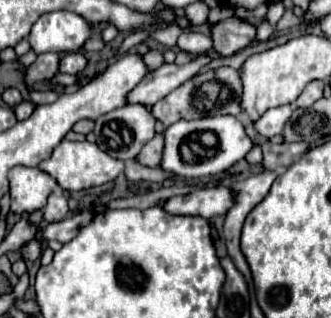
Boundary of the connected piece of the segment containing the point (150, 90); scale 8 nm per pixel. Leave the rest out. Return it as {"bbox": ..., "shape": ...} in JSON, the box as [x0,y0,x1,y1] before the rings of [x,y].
{"bbox":[126,56,210,106],"shape":[[[198,56],[198,58],[192,58],[192,62],[184,64],[184,66],[164,64],[158,70],[154,70],[152,74],[146,74],[142,78],[142,82],[134,90],[130,90],[126,100],[128,100],[128,104],[152,106],[158,100],[162,100],[166,94],[170,94],[174,88],[184,84],[186,80],[194,78],[198,74],[198,70],[208,62],[210,62],[208,56]]]}

